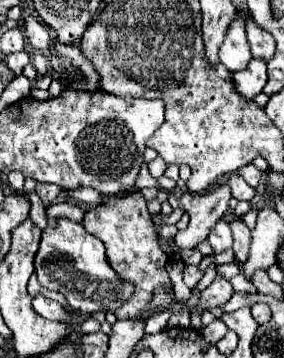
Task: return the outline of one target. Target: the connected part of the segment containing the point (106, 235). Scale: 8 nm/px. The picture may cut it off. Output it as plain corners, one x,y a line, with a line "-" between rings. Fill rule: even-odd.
133,192
129,196
111,198
99,206
95,206
95,210
89,210
85,214
83,226
87,228
89,234
97,236
105,244
107,260
109,260
111,268
117,272
117,276
135,286
133,296
121,308
115,310
115,316
119,320
147,320
147,318
151,318
157,312
155,308
151,308
151,298
153,298
155,290
159,290
159,288
171,290
173,284
171,284
169,274
165,270
169,256
159,246
157,232
153,228
153,220
147,210
147,200
143,198
143,194

